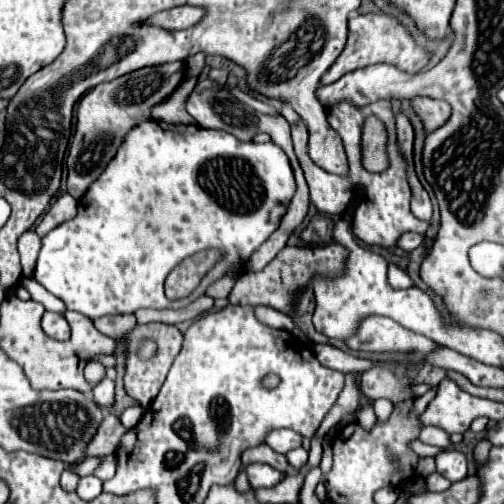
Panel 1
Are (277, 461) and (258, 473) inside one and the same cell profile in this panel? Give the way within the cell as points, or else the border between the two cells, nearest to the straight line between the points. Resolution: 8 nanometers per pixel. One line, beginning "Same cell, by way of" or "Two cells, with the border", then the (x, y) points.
Two cells, with the border (242, 465), (252, 465), (252, 463), (263, 463), (272, 466), (275, 470), (278, 470), (282, 473)

